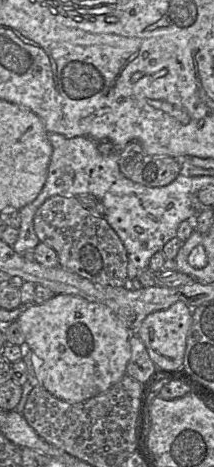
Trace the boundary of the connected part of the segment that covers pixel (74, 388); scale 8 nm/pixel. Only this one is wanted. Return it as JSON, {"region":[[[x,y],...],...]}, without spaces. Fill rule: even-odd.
{"region":[[[54,294],[46,302],[26,308],[16,322],[24,336],[24,343],[30,350],[39,385],[58,399],[69,403],[85,401],[107,391],[126,374],[131,356],[131,329],[105,305],[70,294]]]}

